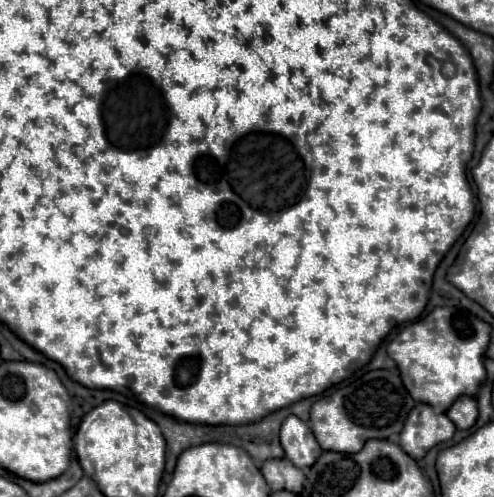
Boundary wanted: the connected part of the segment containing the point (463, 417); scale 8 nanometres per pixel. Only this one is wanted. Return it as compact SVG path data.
M462 396L458 398L450 410L446 412L450 416L450 420L454 420L454 424L462 430L470 428L474 422L476 422L476 416L478 416L478 408L476 408L476 400L472 396Z

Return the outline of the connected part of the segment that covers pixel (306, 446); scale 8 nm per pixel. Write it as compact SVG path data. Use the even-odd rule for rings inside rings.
M288 416L280 428L280 444L286 458L296 468L308 468L322 454L322 448L314 440L310 426L296 416Z

